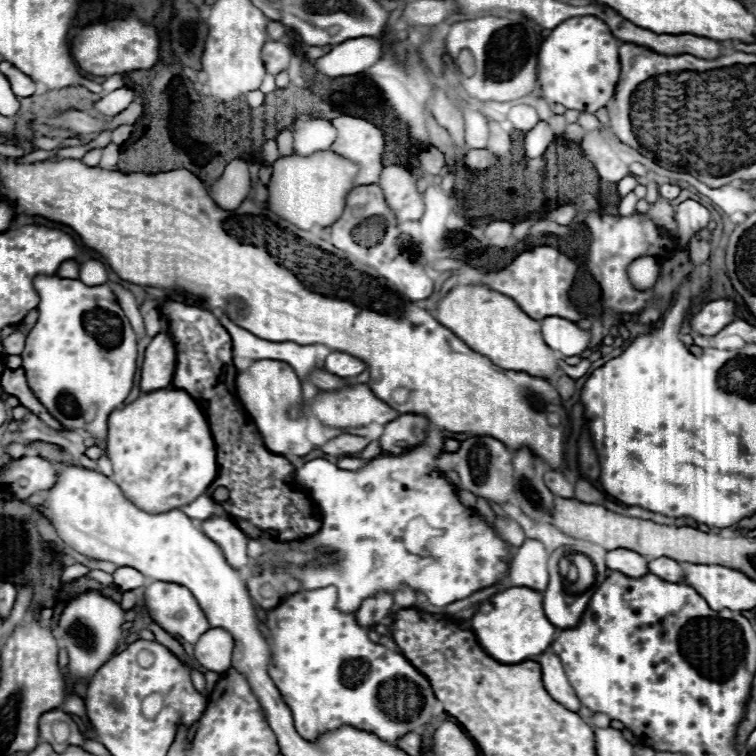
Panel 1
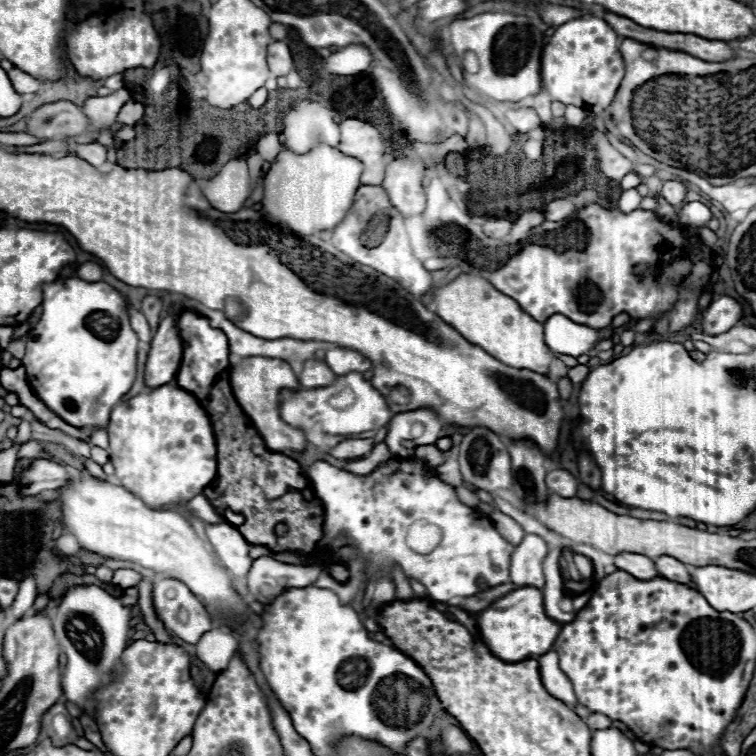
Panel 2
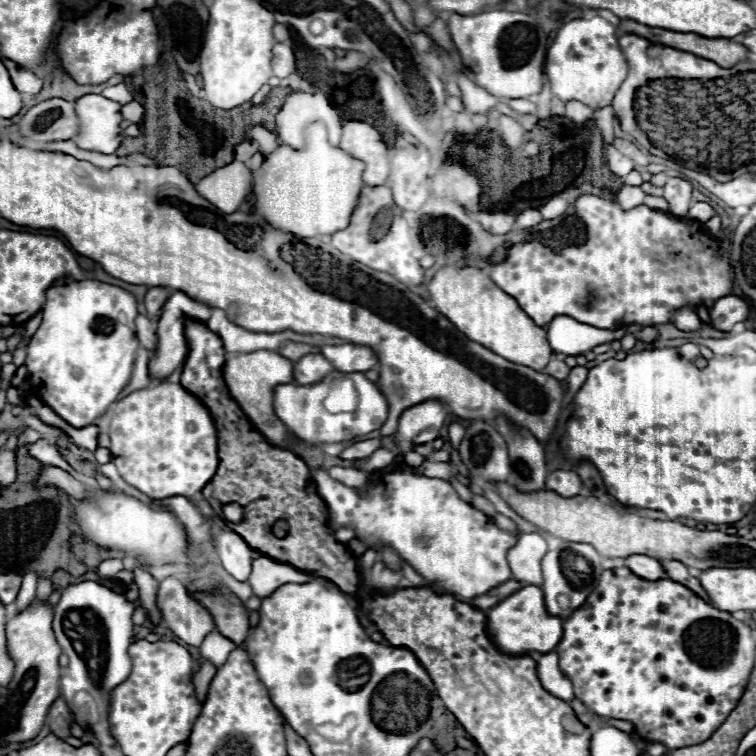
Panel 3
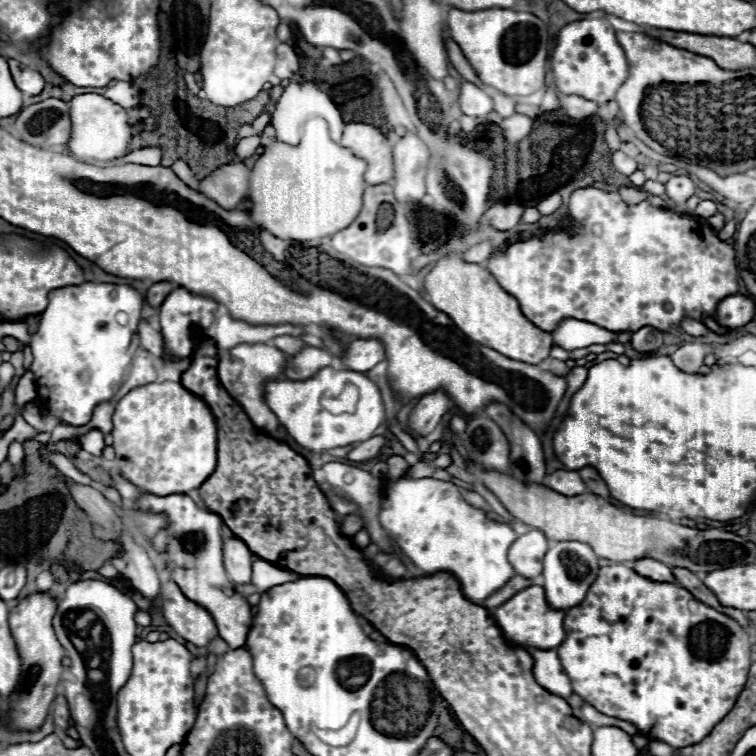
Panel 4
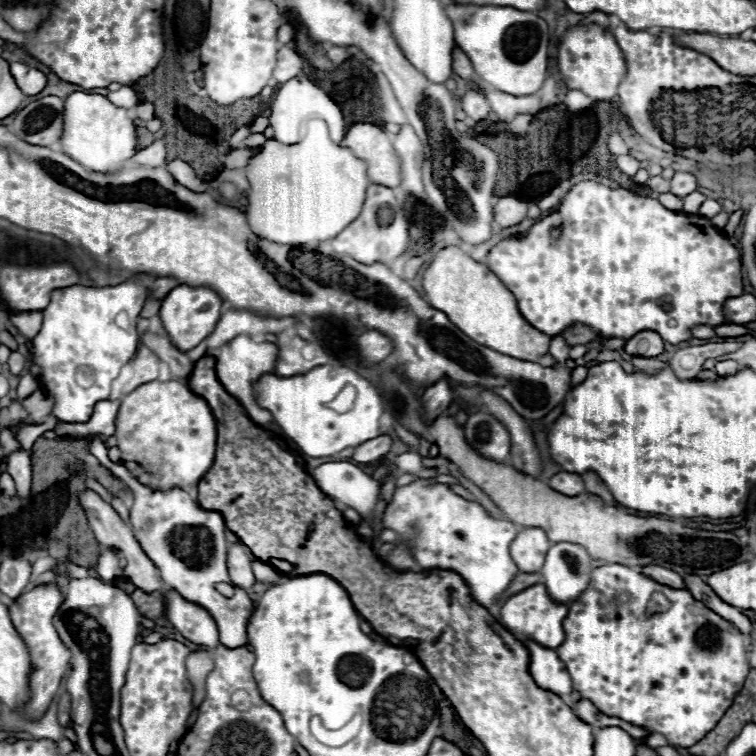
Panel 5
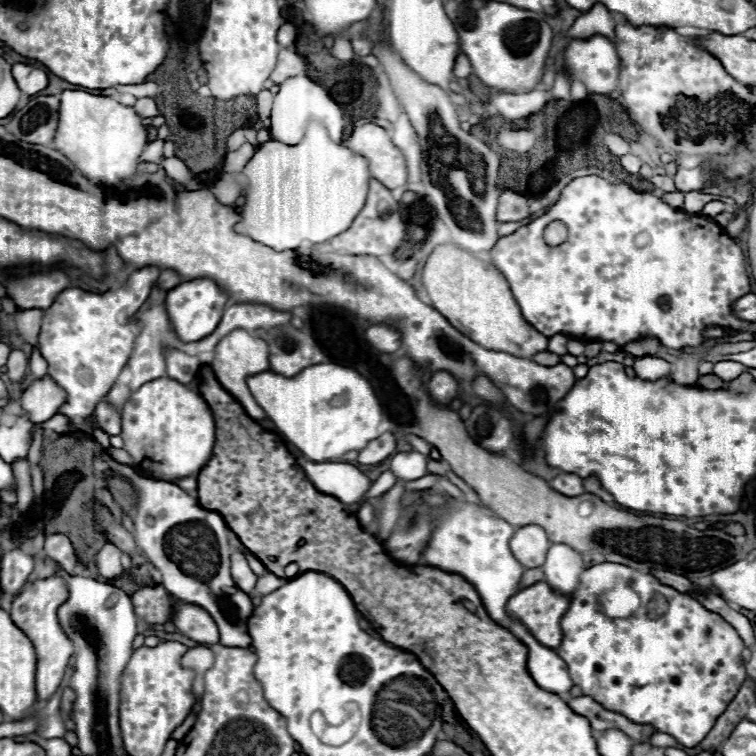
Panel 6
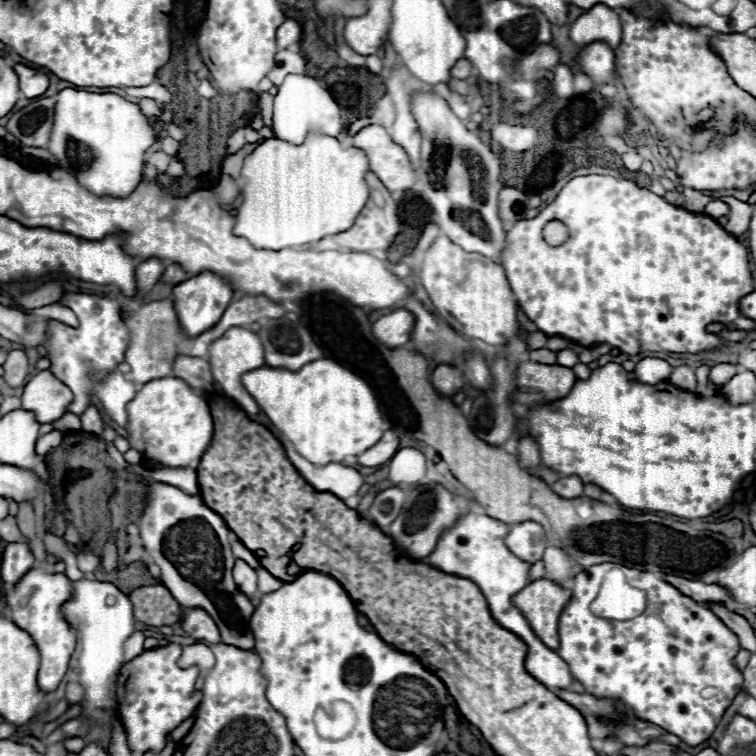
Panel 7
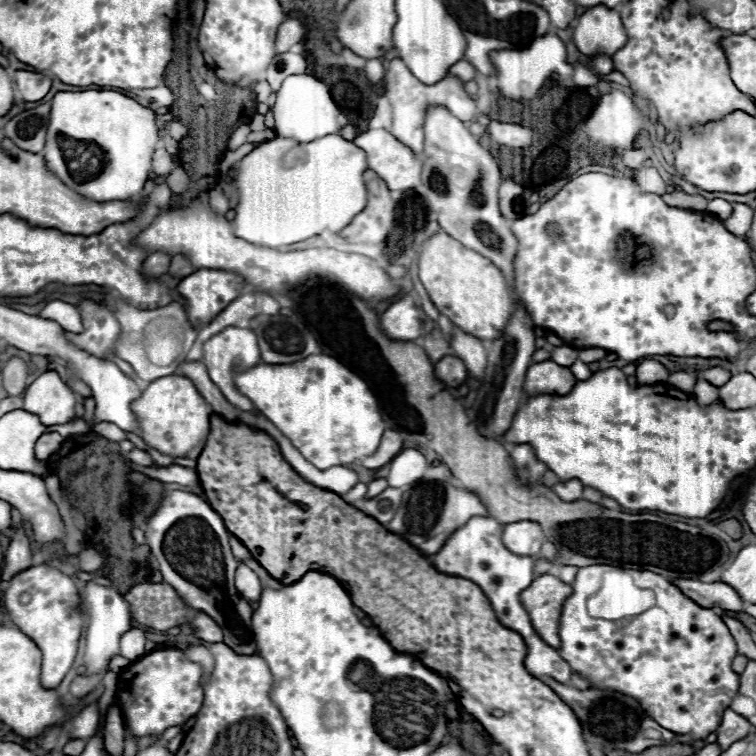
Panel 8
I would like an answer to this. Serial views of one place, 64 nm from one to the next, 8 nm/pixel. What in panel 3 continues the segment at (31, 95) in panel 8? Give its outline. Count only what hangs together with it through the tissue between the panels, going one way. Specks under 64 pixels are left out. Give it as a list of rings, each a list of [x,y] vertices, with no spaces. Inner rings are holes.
[[[2,58],[2,62],[6,64],[6,68],[8,68],[10,76],[12,76],[12,82],[14,82],[14,86],[20,92],[24,92],[24,94],[38,94],[42,90],[42,80],[34,72],[18,66],[16,62],[12,62],[8,58]]]

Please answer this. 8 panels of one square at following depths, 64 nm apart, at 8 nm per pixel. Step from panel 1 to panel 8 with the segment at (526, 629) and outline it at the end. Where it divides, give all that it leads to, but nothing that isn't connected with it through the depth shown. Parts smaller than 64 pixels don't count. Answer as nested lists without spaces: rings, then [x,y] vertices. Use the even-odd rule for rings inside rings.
[[[542,574],[520,594],[534,630],[552,648],[560,648],[560,614],[564,606],[564,596],[570,596],[570,592],[570,584],[558,580],[552,574]]]

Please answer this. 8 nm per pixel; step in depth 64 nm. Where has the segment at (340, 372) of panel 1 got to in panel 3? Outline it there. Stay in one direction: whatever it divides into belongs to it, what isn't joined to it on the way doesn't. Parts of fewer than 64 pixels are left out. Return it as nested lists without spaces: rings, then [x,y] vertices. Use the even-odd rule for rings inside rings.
[[[344,344],[344,346],[320,346],[320,350],[340,372],[366,372],[378,364],[378,356],[370,346]]]

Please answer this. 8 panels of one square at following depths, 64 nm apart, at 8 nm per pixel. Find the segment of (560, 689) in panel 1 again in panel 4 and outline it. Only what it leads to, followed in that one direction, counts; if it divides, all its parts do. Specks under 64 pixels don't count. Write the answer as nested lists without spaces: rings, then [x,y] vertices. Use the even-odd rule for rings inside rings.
[[[528,646],[528,652],[534,658],[532,672],[534,672],[536,682],[548,692],[568,698],[572,694],[572,686],[570,686],[570,678],[562,670],[558,654],[554,650],[540,650],[532,646]]]

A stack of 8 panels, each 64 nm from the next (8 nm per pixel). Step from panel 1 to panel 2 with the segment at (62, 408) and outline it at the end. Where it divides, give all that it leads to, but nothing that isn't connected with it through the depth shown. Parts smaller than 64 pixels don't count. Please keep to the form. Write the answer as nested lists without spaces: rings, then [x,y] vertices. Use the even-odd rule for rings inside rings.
[[[80,278],[56,280],[54,284],[46,284],[42,290],[42,318],[36,328],[28,332],[26,356],[22,360],[28,382],[36,396],[70,426],[100,428],[108,422],[110,410],[130,390],[136,376],[138,338],[130,328],[126,298],[106,282],[86,282]]]

